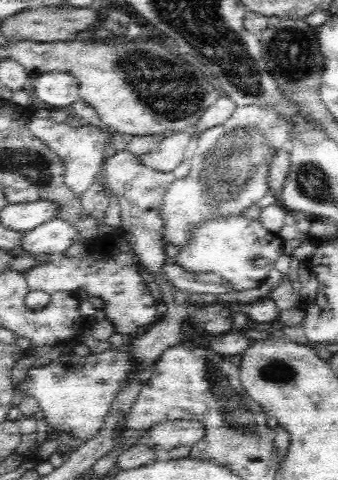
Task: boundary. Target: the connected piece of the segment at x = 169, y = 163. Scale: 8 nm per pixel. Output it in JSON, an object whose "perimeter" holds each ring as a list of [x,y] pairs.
{"perimeter":[[[190,130],[186,132],[173,133],[164,139],[146,155],[140,155],[144,165],[158,173],[172,173],[178,165],[182,165],[186,155],[186,147],[193,139]]]}

